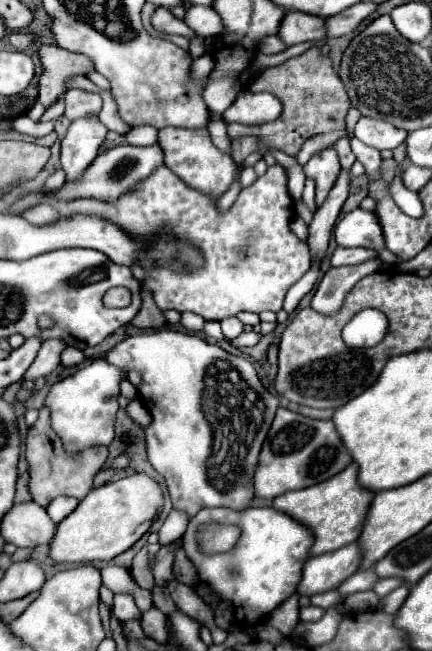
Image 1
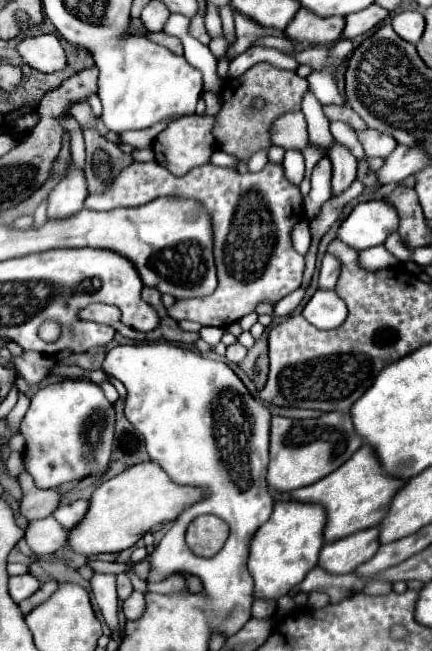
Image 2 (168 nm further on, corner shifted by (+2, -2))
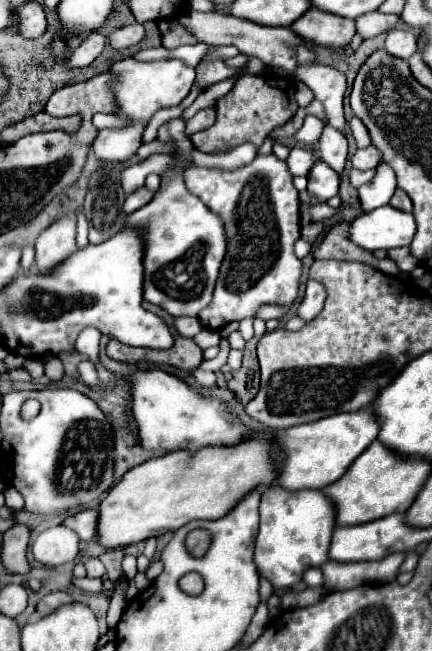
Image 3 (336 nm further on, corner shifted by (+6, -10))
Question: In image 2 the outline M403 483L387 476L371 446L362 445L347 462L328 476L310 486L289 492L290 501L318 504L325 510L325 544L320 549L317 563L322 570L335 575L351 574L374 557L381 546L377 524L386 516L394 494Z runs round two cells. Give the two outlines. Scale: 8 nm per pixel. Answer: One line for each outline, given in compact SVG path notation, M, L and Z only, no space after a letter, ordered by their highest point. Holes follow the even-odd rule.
M362 445L347 462L328 476L310 486L289 493L290 501L322 506L326 513L323 537L325 543L329 543L377 526L386 516L394 494L403 483L387 476L371 446Z
M373 526L342 540L325 543L320 549L317 565L330 574L351 574L362 563L374 557L379 546L379 530Z

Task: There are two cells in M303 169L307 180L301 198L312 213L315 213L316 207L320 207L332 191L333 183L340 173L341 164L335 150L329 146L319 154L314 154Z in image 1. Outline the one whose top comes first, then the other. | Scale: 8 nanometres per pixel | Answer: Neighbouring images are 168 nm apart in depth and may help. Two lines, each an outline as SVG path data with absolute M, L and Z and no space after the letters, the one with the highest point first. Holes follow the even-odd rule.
M329 146L319 154L314 154L310 161L303 166L303 169L305 176L312 178L315 182L314 203L320 207L332 191L333 183L340 173L341 164L338 155L332 146Z
M307 177L301 198L304 200L304 203L311 209L312 213L315 213L317 207L316 204L314 203L315 182L313 182L312 178Z

